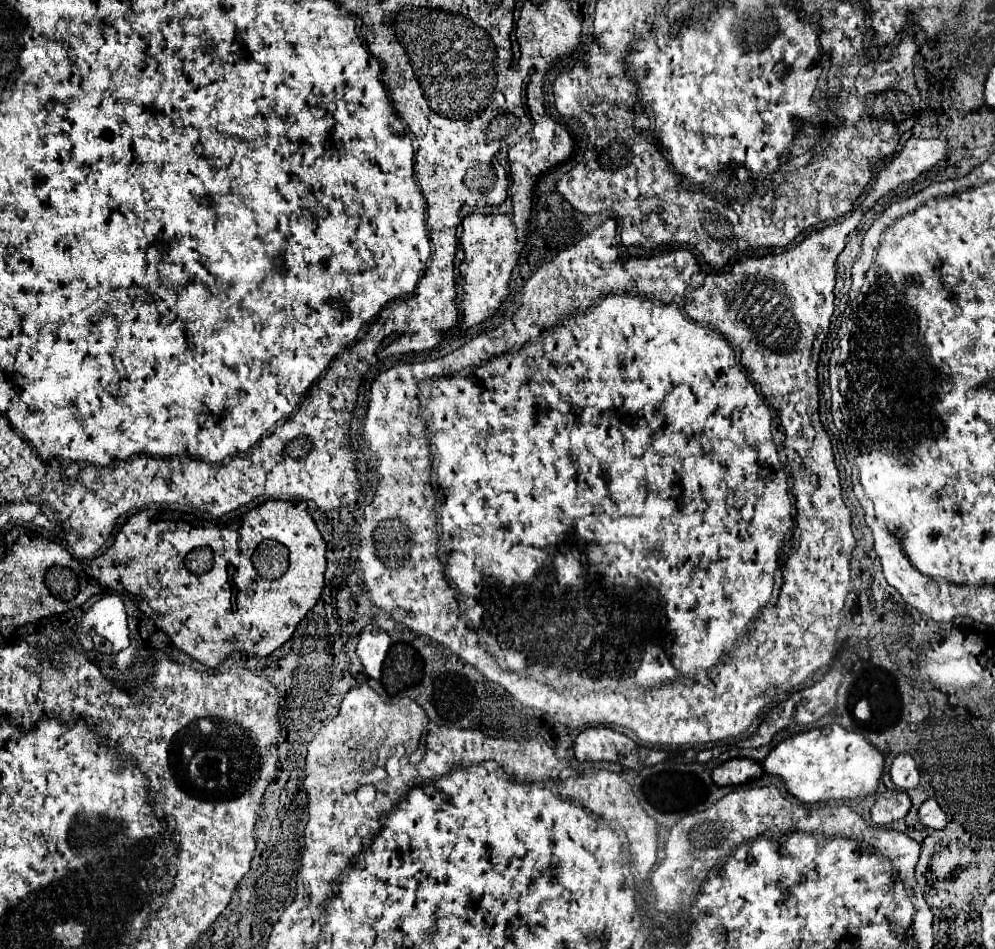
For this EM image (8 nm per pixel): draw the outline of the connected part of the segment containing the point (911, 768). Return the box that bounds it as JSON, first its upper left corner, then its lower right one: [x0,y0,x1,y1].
[890,754,918,790]

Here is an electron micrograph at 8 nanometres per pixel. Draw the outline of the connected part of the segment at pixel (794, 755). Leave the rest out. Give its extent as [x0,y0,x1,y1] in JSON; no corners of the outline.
[762,724,884,802]

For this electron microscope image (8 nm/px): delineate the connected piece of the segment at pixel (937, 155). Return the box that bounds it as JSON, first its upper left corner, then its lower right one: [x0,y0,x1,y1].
[864,138,946,212]

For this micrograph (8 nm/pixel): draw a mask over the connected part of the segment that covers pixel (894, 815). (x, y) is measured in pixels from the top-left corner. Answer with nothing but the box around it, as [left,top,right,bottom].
[872,790,912,826]

